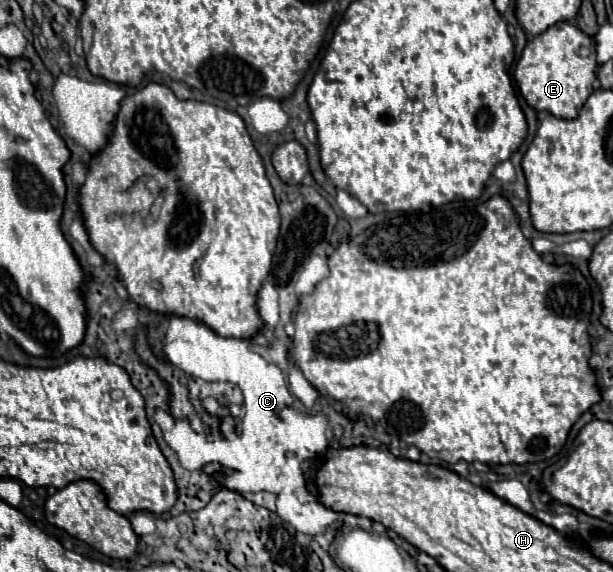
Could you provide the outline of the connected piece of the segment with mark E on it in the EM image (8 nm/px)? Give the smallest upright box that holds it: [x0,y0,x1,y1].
[515,23,595,119]

